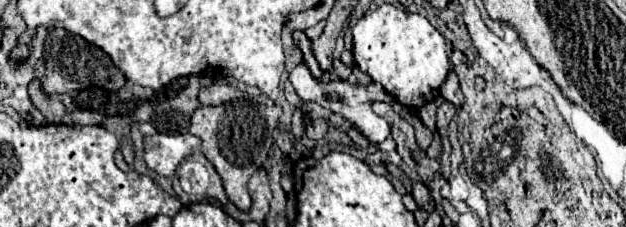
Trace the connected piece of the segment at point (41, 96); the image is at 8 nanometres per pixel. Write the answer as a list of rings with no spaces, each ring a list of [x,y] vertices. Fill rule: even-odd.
[[[37,61],[35,65],[35,78],[31,84],[28,85],[28,94],[31,94],[33,106],[45,116],[47,124],[59,124],[61,118],[65,116],[65,106],[63,106],[59,100],[47,96],[47,94],[41,90],[41,78],[44,76],[44,72],[45,66],[43,61]]]

